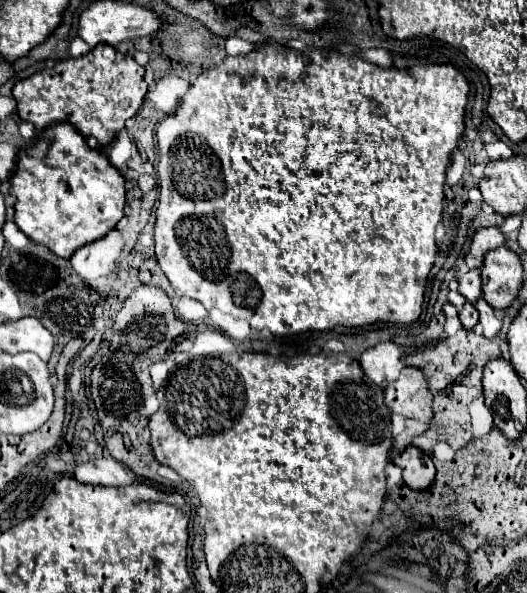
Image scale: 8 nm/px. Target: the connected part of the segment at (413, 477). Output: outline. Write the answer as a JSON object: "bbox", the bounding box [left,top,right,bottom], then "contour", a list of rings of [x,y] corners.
{"bbox":[392,445,436,491],"contour":[[[412,445],[398,459],[394,459],[392,463],[402,469],[404,483],[414,491],[428,489],[432,485],[432,481],[434,481],[436,469],[434,469],[432,459],[424,451],[416,449]]]}

